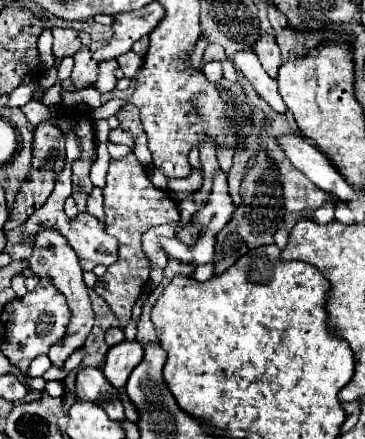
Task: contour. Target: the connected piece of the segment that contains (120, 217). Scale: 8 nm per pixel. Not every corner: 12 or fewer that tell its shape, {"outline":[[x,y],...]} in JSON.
{"outline":[[133,152],[111,160],[103,196],[119,258],[95,292],[123,328],[149,280],[141,236],[179,222]]}

